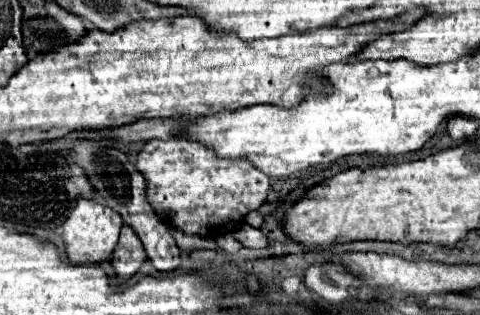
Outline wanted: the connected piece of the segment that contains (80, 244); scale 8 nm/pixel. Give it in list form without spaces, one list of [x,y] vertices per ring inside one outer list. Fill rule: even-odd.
[[[80,199],[76,209],[70,213],[70,217],[64,221],[64,245],[66,245],[66,255],[70,263],[74,265],[86,265],[86,263],[104,263],[112,259],[112,251],[118,243],[122,227],[122,217],[114,213],[110,207],[92,201],[92,199]]]

